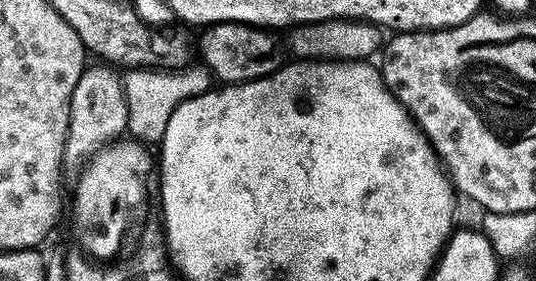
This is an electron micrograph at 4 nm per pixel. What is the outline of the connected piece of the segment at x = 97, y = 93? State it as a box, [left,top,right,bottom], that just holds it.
[64,67,129,171]

